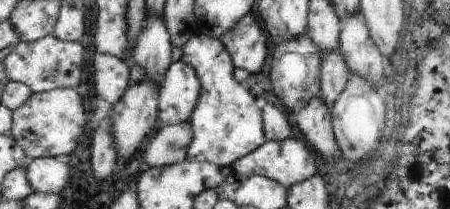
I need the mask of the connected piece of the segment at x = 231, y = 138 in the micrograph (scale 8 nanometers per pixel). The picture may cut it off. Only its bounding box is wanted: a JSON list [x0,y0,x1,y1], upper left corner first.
[181,33,267,167]

